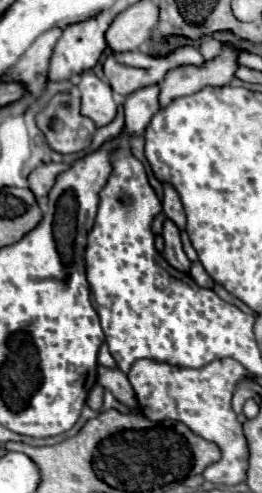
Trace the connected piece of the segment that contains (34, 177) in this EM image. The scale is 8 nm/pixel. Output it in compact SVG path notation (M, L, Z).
M42 164L38 166L30 176L28 176L28 184L30 184L30 190L36 194L36 196L46 196L48 190L52 188L52 182L56 180L56 176L60 172L66 170L66 164Z

